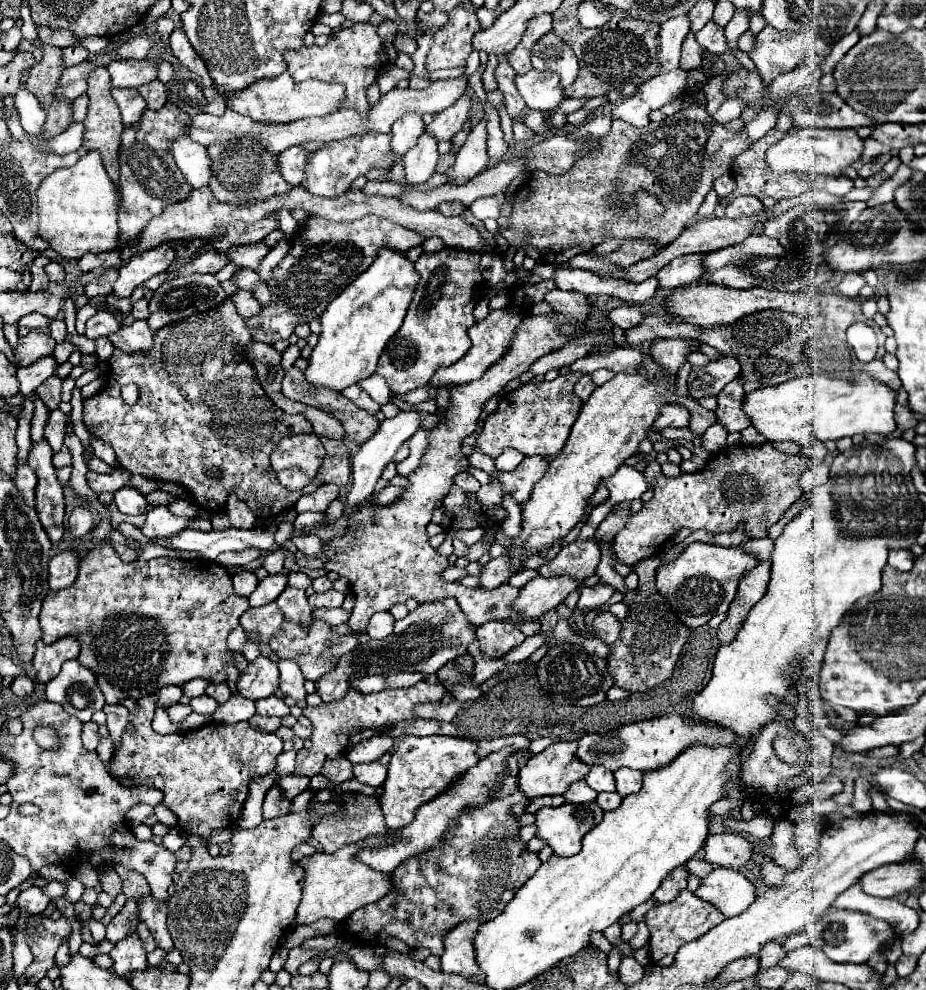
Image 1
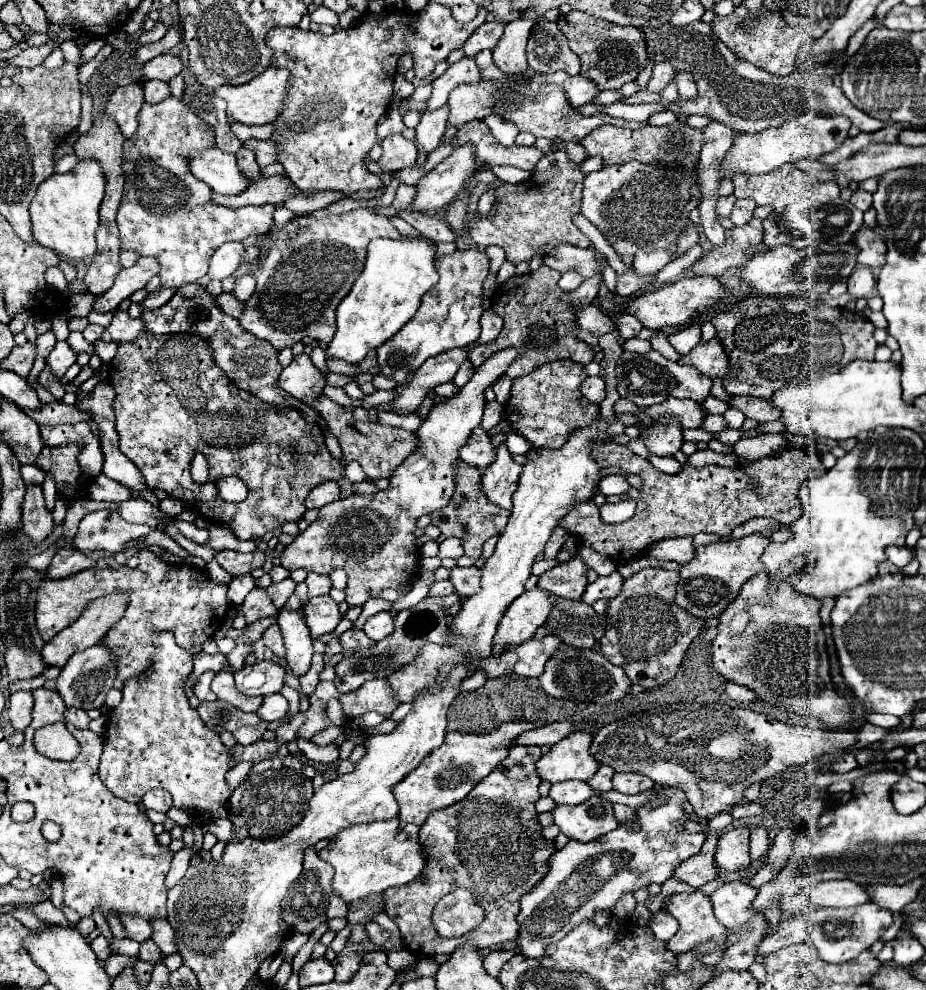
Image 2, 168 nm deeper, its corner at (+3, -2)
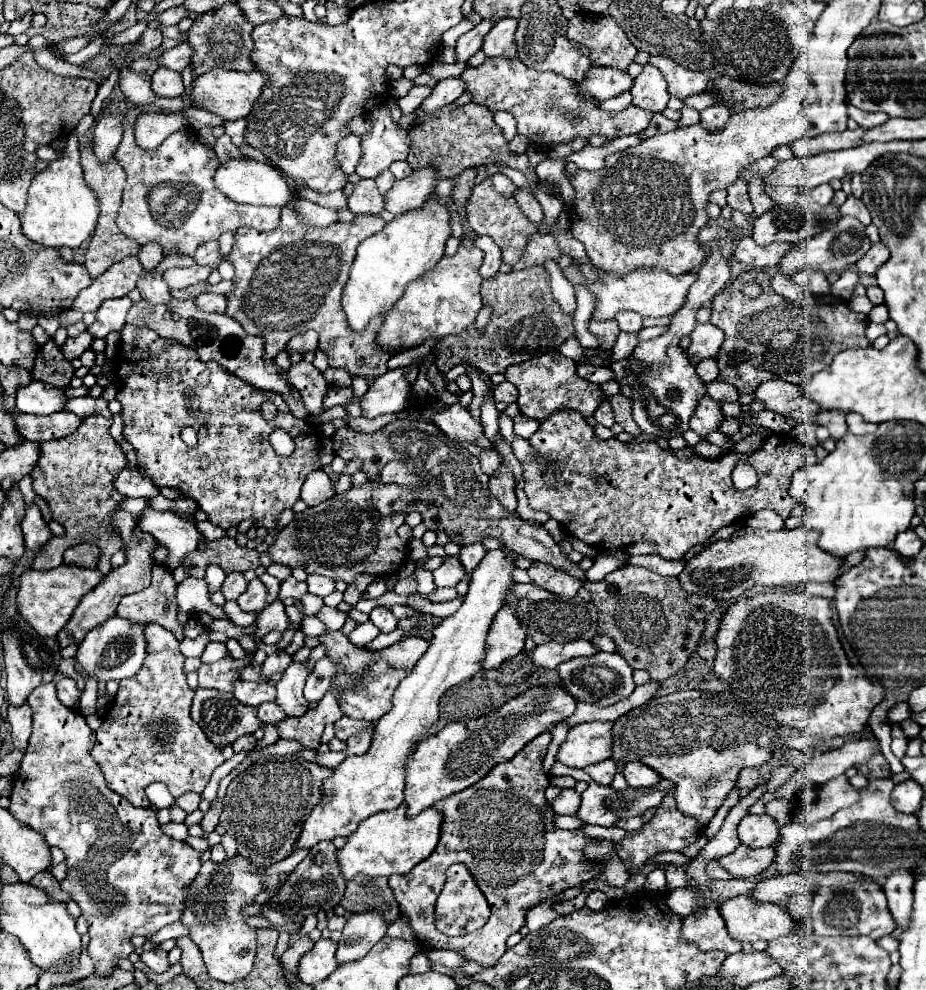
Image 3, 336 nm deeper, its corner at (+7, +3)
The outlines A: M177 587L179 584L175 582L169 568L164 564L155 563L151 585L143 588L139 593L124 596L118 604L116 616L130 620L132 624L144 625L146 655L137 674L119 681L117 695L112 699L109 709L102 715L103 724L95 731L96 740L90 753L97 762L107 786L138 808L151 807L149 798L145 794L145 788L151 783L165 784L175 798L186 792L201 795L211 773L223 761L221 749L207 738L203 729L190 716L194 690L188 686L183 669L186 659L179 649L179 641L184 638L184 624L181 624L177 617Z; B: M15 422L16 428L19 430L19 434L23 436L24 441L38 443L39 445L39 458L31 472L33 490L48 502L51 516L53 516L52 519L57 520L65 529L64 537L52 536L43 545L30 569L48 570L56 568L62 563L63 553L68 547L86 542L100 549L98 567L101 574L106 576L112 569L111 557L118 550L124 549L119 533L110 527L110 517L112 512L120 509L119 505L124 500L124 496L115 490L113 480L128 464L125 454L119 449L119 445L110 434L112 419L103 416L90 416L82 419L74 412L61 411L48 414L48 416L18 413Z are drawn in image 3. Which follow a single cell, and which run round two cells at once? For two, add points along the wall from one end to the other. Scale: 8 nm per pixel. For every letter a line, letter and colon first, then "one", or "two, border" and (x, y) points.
A: two, border (143, 624), (154, 621), (168, 629), (179, 640)
B: two, border (82, 419), (78, 426), (68, 435), (59, 439), (38, 443)

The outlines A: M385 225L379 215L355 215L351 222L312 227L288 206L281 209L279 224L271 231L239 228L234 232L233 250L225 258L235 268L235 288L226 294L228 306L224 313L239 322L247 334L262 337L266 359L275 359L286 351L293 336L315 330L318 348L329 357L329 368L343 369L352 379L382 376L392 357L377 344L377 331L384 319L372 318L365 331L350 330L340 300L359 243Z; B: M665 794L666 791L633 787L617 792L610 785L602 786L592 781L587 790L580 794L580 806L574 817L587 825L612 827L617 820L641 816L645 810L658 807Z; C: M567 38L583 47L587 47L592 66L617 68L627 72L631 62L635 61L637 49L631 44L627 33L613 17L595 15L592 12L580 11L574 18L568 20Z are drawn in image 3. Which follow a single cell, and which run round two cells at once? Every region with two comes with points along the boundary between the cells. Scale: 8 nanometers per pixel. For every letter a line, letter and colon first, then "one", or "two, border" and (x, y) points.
A: one
B: one
C: one

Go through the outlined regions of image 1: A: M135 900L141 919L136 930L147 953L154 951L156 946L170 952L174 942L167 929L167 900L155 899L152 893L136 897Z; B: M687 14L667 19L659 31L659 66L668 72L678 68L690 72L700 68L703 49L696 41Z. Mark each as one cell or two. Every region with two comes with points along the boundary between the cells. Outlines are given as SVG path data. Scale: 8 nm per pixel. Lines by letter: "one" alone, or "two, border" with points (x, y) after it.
A: two, border (140, 920), (146, 925), (157, 945)
B: two, border (690, 29), (681, 42), (679, 65)

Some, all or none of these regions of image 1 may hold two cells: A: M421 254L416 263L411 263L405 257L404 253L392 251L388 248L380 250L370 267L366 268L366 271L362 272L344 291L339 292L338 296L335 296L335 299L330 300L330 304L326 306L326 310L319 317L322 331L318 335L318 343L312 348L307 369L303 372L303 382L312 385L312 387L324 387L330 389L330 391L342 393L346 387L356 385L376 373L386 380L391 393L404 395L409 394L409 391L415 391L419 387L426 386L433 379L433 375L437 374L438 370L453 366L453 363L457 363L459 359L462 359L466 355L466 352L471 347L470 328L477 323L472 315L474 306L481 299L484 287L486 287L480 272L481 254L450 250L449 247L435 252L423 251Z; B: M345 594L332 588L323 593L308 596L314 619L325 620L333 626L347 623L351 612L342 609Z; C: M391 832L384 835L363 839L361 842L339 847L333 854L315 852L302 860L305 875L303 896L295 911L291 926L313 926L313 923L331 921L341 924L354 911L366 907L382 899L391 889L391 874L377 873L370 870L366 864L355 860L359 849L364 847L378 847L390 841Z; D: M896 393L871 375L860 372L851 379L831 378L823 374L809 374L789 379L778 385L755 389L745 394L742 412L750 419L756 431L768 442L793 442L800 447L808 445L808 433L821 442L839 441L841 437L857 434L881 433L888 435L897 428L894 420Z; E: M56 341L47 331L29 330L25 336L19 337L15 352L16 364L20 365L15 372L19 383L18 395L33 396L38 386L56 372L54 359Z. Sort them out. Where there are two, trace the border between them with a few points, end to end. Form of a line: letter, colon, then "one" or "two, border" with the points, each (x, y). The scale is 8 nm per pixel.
A: two, border (414, 263), (417, 284), (401, 325), (377, 359), (375, 372)
B: two, border (340, 607), (316, 607), (313, 610)
C: one
D: one
E: two, border (52, 356), (41, 357), (28, 365), (20, 366)

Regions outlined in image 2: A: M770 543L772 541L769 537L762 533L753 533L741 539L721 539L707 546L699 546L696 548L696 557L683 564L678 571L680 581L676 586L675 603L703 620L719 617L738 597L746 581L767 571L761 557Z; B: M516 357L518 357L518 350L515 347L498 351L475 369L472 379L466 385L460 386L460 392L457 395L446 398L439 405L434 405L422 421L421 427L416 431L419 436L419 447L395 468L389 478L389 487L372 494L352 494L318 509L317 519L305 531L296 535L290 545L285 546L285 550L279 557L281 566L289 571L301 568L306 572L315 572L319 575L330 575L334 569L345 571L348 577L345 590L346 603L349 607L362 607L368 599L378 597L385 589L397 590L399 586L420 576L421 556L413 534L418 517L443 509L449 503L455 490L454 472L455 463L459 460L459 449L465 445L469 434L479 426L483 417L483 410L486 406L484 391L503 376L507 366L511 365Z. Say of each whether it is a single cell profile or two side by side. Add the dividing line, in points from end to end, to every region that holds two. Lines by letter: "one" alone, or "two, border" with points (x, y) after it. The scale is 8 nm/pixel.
A: one
B: one

